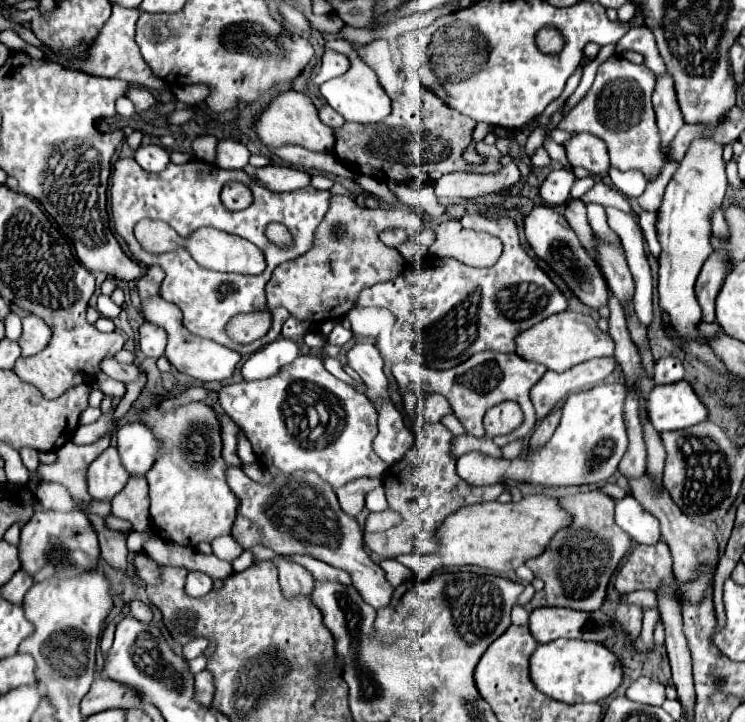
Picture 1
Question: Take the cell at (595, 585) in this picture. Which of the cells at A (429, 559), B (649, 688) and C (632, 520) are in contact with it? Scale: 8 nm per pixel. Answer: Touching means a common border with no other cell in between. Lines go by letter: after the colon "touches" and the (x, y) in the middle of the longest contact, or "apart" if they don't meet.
A: touches (555, 532)
B: apart
C: touches (619, 526)

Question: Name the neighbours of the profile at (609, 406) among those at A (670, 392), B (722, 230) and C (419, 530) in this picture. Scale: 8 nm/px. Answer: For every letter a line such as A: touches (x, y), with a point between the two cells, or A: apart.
A: apart
B: apart
C: touches (473, 485)

